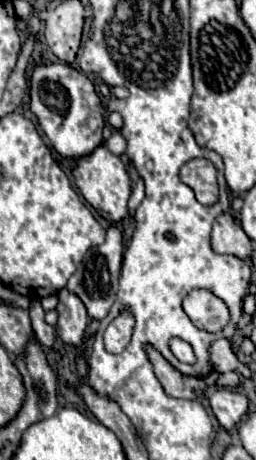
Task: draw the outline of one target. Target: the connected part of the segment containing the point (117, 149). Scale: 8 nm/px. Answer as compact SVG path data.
M114 131L112 137L108 139L108 149L110 149L114 155L118 155L118 157L126 151L126 141L124 141L124 137L122 137L118 131Z

